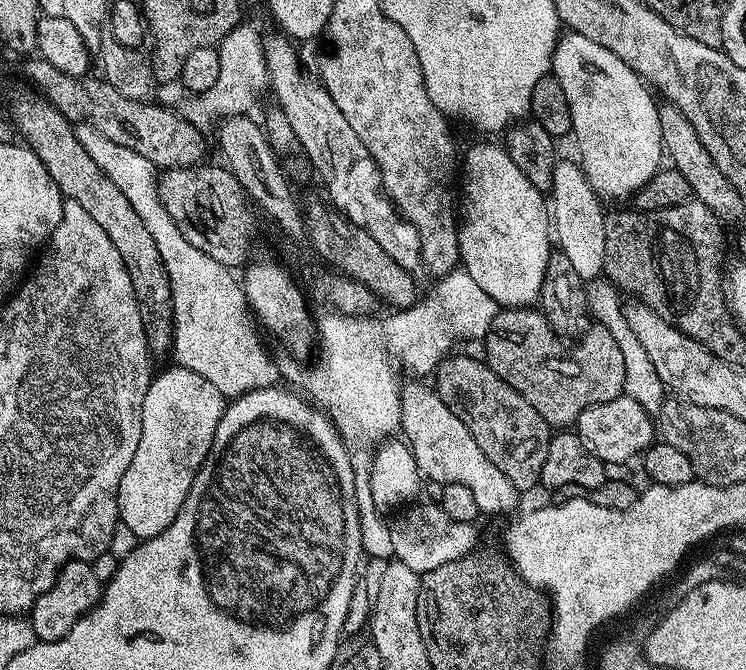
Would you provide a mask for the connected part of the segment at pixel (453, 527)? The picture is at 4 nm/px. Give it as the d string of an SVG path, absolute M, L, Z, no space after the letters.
M413 503L405 507L396 518L392 529L388 532L388 540L392 543L391 555L406 566L410 566L410 570L415 572L423 574L434 570L445 564L447 560L457 560L467 556L477 547L477 525L454 522L454 518L450 518L446 510L440 508L439 503Z

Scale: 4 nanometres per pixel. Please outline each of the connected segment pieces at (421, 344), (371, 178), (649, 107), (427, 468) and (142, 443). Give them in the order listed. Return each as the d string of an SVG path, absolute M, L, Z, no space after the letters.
M458 266L453 272L445 272L432 290L432 300L417 299L416 303L408 308L402 308L391 313L392 324L388 324L388 340L408 356L408 363L404 366L408 370L416 370L424 367L428 370L435 369L436 365L453 351L452 340L476 340L479 341L490 330L490 322L494 322L498 306L474 278Z
M276 34L273 40L264 40L264 57L268 71L267 87L276 95L277 107L286 114L286 120L293 127L299 149L305 152L309 162L320 176L327 192L329 203L353 227L368 232L378 246L390 255L403 269L412 275L423 273L421 239L418 230L405 220L393 206L392 200L384 194L381 174L369 151L350 122L343 117L323 84L315 75L304 72L300 65L297 45L289 37Z
M571 30L565 31L556 41L550 72L558 78L562 91L566 93L578 162L591 188L604 200L631 197L654 176L664 160L660 109L651 96L649 85L630 66L626 66L618 54L610 54L606 46L598 46L598 42L590 42L590 38Z
M412 380L405 388L403 385L399 389L398 399L399 431L412 449L421 477L444 485L466 486L485 517L508 512L515 506L517 488L506 478L506 474L502 474L502 470L498 470L498 466L494 466L494 462L490 462L490 458L486 458L486 454L482 454L482 446L474 442L474 434L470 434L470 430L466 430L463 422L446 406L446 402L442 402L431 383Z
M171 367L165 372L157 371L146 390L146 402L142 402L142 438L138 438L138 450L126 474L122 474L116 495L120 523L128 526L140 542L162 534L162 530L178 518L182 502L186 502L190 486L196 481L198 470L212 449L212 439L226 407L226 397L220 393L218 386L214 386L214 382L202 378L202 374L194 374L194 370Z

